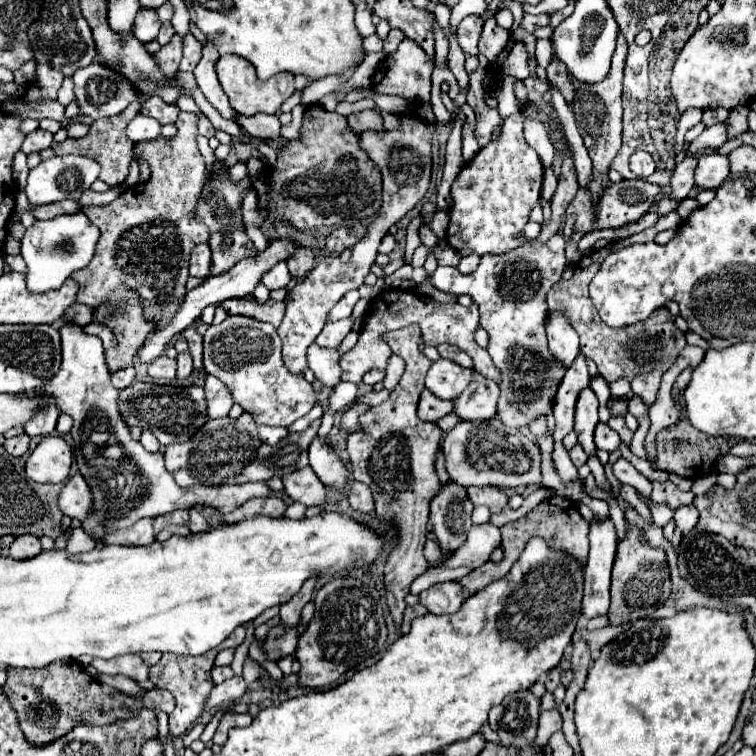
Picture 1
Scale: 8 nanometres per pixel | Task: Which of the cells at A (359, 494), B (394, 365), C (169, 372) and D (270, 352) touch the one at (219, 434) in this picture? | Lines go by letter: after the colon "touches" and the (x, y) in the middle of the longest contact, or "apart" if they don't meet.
A: apart
B: apart
C: apart
D: touches (251, 417)

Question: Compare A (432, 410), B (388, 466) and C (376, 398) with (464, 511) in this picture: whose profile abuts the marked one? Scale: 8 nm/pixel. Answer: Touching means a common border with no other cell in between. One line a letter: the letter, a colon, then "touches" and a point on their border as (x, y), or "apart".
A: apart
B: touches (429, 503)
C: apart

